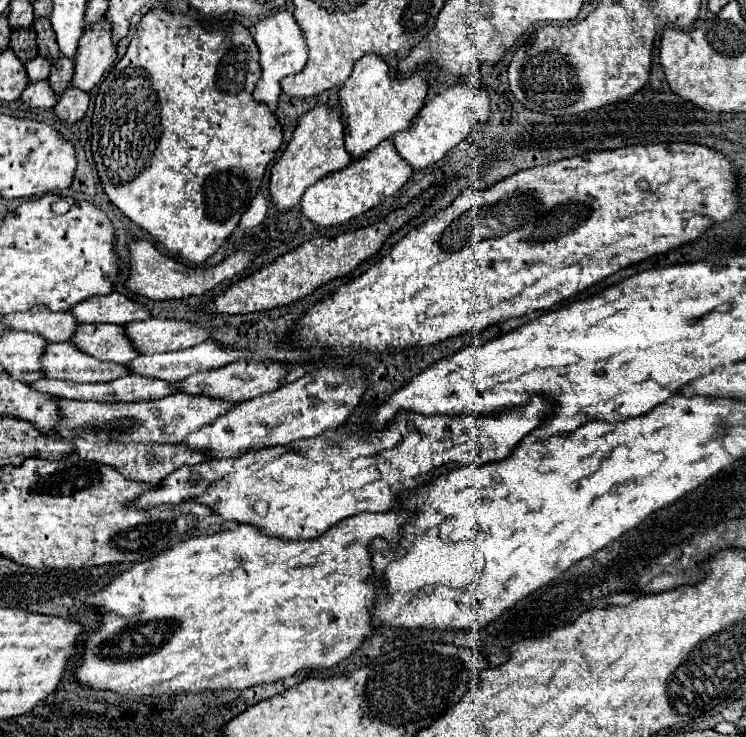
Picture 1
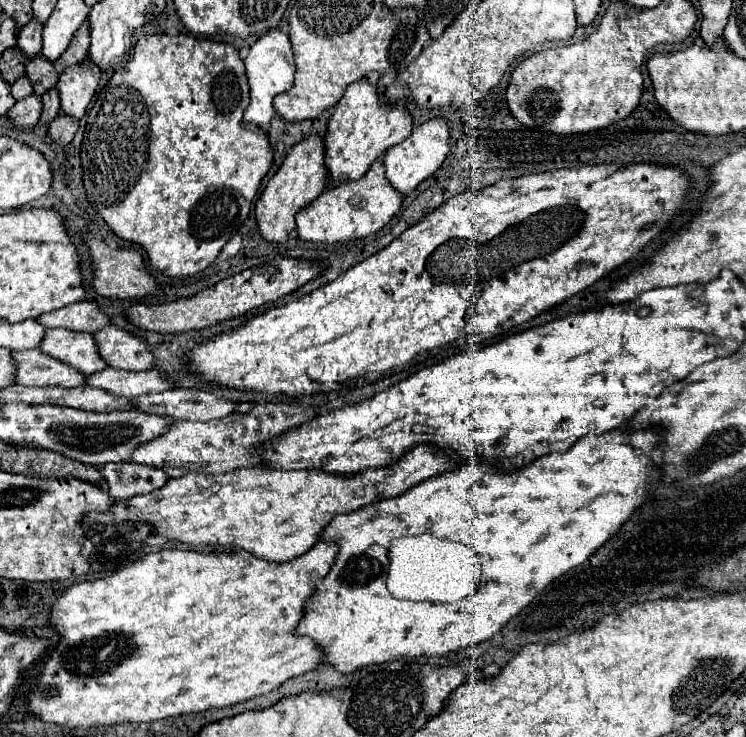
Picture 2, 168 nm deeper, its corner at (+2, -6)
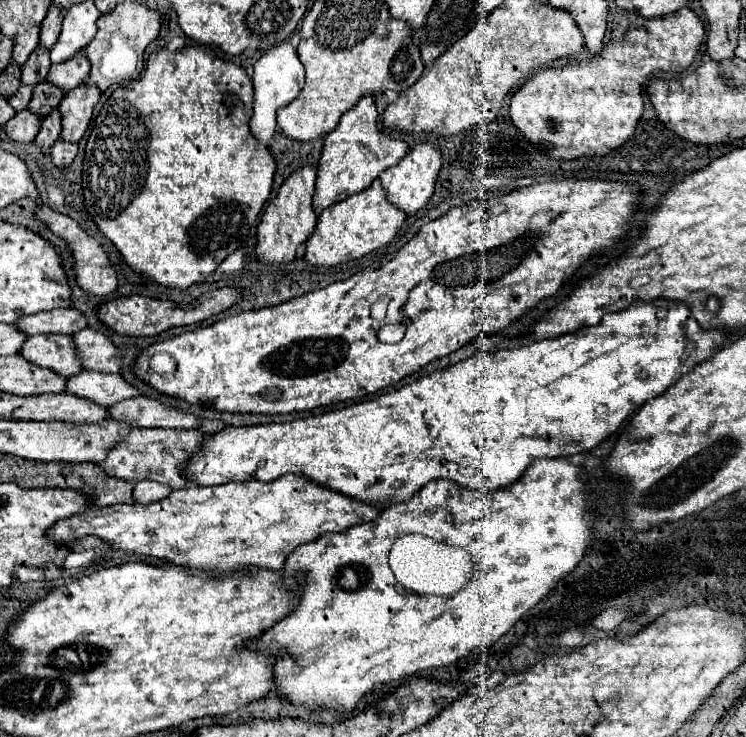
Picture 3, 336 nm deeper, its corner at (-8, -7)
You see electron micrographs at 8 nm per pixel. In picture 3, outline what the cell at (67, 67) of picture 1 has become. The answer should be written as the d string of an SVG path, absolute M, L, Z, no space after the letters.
M52 109L52 113L42 119L42 129L38 131L34 143L38 143L38 145L44 147L44 149L50 149L50 147L58 141L60 131L62 131L60 113L58 113L58 109Z

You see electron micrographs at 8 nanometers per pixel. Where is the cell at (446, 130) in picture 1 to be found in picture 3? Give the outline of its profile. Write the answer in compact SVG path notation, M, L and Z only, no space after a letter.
M432 143L416 145L410 153L406 153L406 157L398 165L390 167L386 173L380 175L380 183L386 191L386 199L392 205L396 205L400 211L404 211L406 215L416 213L432 197L434 183L436 183L440 167L442 167L442 155L440 155L440 149L436 145L432 145Z

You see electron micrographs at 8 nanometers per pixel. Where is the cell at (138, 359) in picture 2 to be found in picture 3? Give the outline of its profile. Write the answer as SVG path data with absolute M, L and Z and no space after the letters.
M82 329L78 331L78 335L72 335L72 341L76 345L76 353L84 369L118 373L120 351L104 333L94 329Z

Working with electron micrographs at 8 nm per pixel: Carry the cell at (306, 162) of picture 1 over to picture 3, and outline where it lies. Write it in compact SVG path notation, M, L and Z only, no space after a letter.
M302 167L302 171L296 171L290 175L290 179L284 181L278 195L268 203L268 207L262 213L260 225L256 229L256 259L264 265L272 263L290 263L296 255L296 249L300 243L312 235L316 227L316 213L312 207L312 195L316 185L316 167Z

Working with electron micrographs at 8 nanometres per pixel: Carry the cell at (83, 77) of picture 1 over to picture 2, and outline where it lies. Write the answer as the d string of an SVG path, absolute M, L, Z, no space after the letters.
M88 60L78 62L76 66L68 66L56 84L60 92L62 112L82 118L96 88L102 78L102 72L98 66L92 66Z

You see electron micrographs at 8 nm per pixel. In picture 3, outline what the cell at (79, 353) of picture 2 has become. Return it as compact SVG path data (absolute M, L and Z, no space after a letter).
M32 335L22 345L20 355L26 361L50 369L62 377L82 371L70 335Z

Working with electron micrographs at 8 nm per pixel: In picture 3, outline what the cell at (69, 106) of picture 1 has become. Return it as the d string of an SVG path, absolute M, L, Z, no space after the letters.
M58 139L52 149L50 149L50 157L52 157L52 163L62 169L62 167L68 167L72 165L74 157L76 157L76 151L78 151L78 145L76 143L66 143L62 139Z

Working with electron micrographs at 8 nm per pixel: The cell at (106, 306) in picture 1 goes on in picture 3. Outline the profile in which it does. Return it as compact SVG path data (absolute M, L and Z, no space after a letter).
M68 307L68 309L52 309L52 311L26 315L18 319L18 323L14 325L26 335L38 335L38 333L72 335L86 327L86 319L78 309Z

